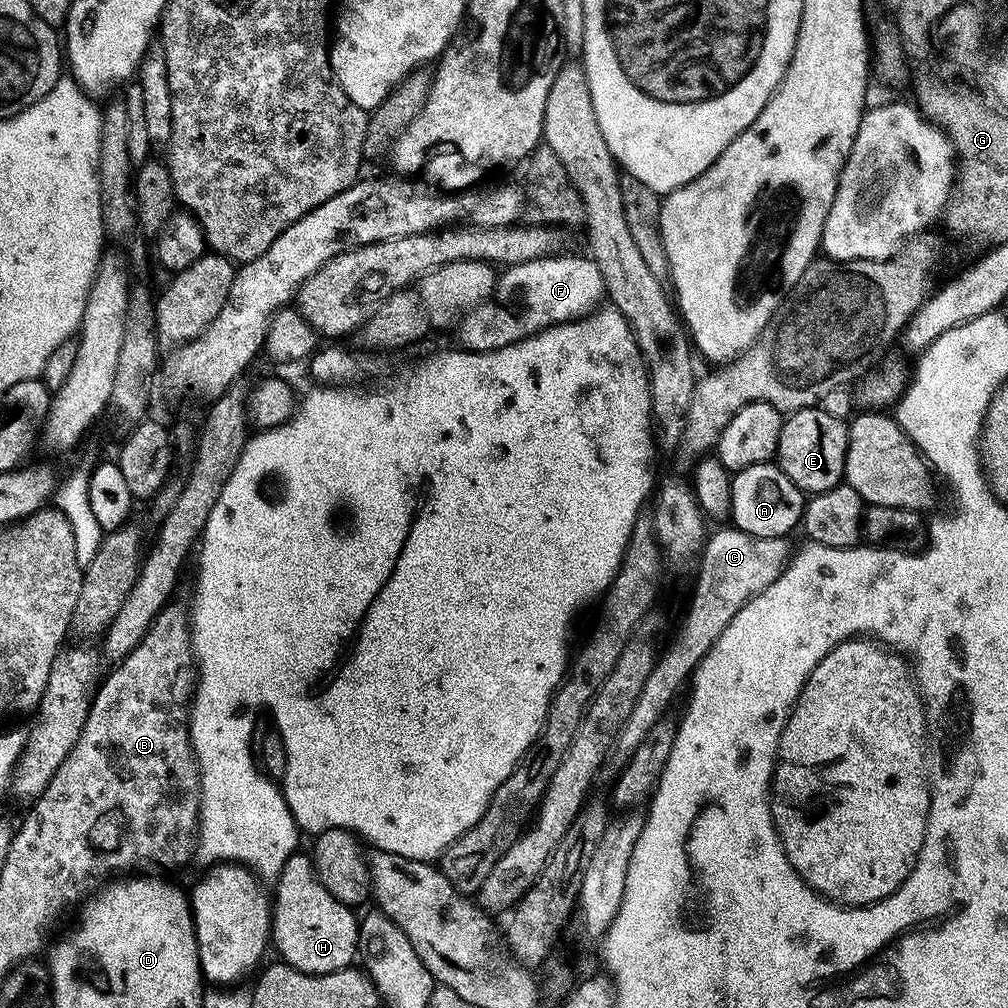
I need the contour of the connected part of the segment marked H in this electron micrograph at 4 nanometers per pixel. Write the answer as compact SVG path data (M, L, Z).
M294 854L275 881L276 896L271 901L270 940L280 951L279 959L310 975L326 975L347 969L357 959L360 934L358 916L349 905L338 902L322 886L307 855Z

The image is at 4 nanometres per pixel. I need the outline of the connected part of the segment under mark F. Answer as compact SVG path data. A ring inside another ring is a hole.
M581 254L581 256L564 255L543 256L530 262L507 265L497 275L496 289L493 290L492 295L460 317L454 328L456 340L460 343L457 345L465 352L498 350L502 346L517 344L522 338L532 336L544 328L579 320L581 316L595 312L597 308L601 307L606 293L602 282L602 274L593 262L592 257L587 254Z

